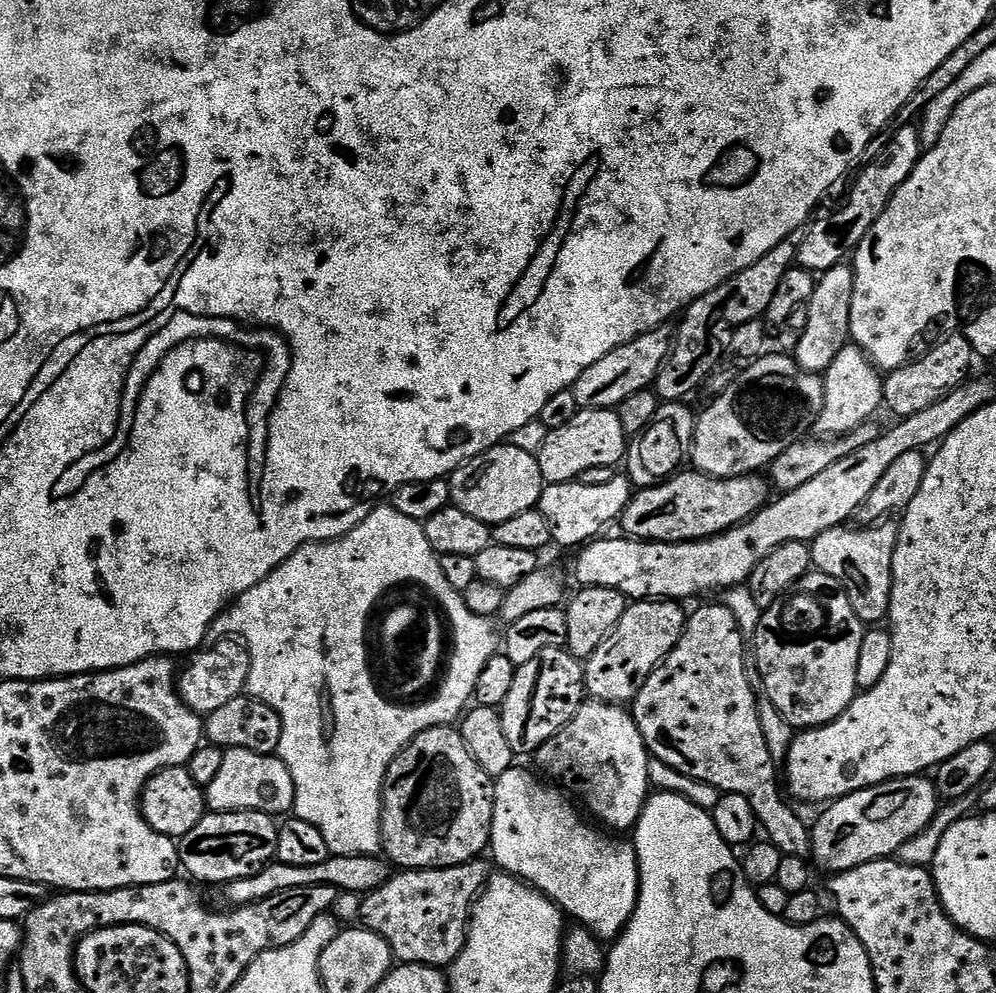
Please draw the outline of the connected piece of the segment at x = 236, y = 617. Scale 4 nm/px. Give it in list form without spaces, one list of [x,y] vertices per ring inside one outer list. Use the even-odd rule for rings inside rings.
[[[377,506],[373,508],[372,513],[362,521],[354,530],[347,532],[345,536],[338,537],[337,540],[322,540],[315,544],[303,544],[286,562],[282,562],[272,571],[269,576],[262,578],[258,586],[246,590],[241,596],[237,596],[227,608],[221,612],[220,617],[215,620],[208,631],[208,640],[215,642],[225,638],[239,638],[243,641],[245,647],[249,650],[249,656],[252,659],[252,672],[249,674],[247,684],[247,695],[255,700],[266,702],[278,714],[282,722],[282,742],[280,743],[279,757],[286,762],[290,770],[290,778],[294,778],[294,816],[295,819],[302,822],[310,822],[310,826],[318,826],[322,838],[326,838],[326,846],[329,853],[334,856],[343,856],[345,854],[376,854],[381,851],[380,843],[380,802],[384,790],[384,776],[388,773],[388,767],[394,762],[394,758],[400,751],[410,743],[418,734],[422,734],[431,728],[443,728],[452,726],[463,717],[466,709],[473,703],[478,686],[478,677],[481,676],[486,662],[497,655],[498,652],[498,632],[492,629],[493,621],[486,616],[474,614],[470,606],[466,606],[464,594],[454,590],[450,582],[446,582],[446,574],[442,574],[440,565],[440,556],[433,552],[430,542],[424,533],[424,525],[414,518],[406,518],[406,514],[398,514],[398,510],[391,506]],[[410,577],[417,579],[426,578],[431,580],[436,591],[436,596],[444,600],[444,609],[452,616],[448,627],[452,634],[452,646],[448,652],[452,660],[452,672],[448,672],[448,680],[444,683],[444,689],[440,696],[436,696],[434,706],[425,706],[425,708],[412,708],[409,712],[404,712],[404,708],[393,708],[383,705],[376,692],[372,692],[372,684],[368,684],[368,672],[364,672],[364,612],[368,612],[368,604],[376,600],[376,592],[380,588],[388,588],[392,580],[407,580]]]

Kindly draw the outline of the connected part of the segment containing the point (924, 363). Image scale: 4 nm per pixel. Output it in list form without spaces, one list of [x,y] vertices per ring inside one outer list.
[[[962,334],[948,336],[941,344],[936,344],[925,356],[917,355],[902,365],[898,370],[884,376],[885,409],[893,412],[893,417],[903,418],[910,414],[918,414],[918,410],[927,410],[934,406],[946,394],[950,394],[959,384],[969,379],[974,361],[974,353],[970,342]]]

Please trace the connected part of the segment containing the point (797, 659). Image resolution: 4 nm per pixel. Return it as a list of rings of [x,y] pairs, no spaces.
[[[813,570],[807,572],[796,585],[802,590],[810,590],[812,594],[822,594],[820,600],[830,608],[828,612],[834,624],[826,630],[830,636],[816,636],[818,642],[790,644],[780,634],[780,626],[774,624],[778,616],[778,602],[774,602],[761,611],[760,622],[755,625],[754,647],[758,671],[762,676],[763,695],[774,704],[791,728],[807,730],[834,722],[858,694],[858,649],[862,646],[866,625],[858,618],[854,606],[850,606],[848,592],[838,578]]]

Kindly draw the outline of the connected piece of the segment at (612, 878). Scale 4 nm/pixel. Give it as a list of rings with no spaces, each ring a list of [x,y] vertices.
[[[513,766],[506,770],[506,774],[495,777],[496,797],[490,853],[500,867],[497,869],[532,885],[543,896],[551,898],[565,917],[572,919],[573,916],[577,925],[587,928],[599,941],[615,941],[630,922],[638,902],[640,867],[636,861],[636,849],[629,841],[627,844],[624,838],[617,838],[601,830],[595,823],[587,824],[576,813],[577,805],[559,787],[545,782],[535,771],[532,772]]]

